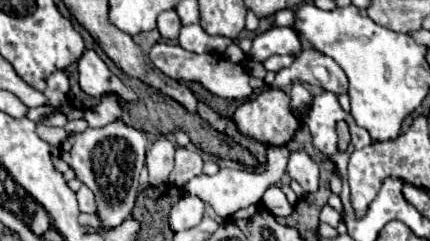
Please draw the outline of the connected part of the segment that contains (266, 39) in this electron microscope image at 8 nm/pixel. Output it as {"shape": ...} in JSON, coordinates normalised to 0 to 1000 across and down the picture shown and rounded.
{"shape":[[[628,116],[586,166],[577,241],[614,249],[637,224],[693,224],[702,207],[684,116]]]}

